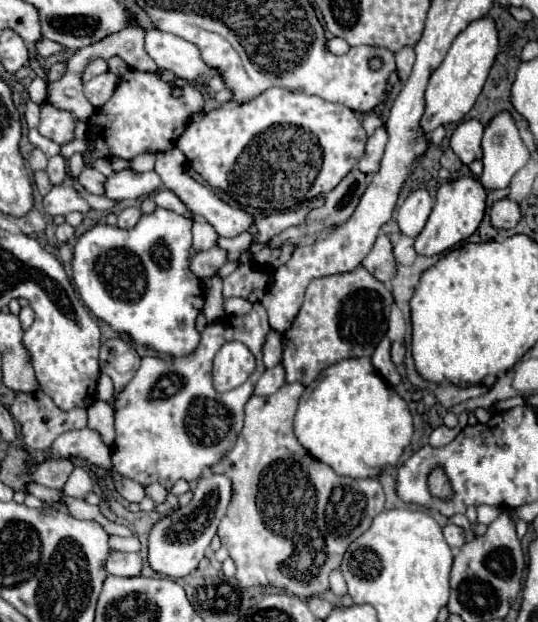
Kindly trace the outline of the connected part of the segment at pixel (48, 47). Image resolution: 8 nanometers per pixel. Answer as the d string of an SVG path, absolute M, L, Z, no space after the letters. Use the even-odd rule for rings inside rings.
M39 39L35 45L33 45L33 53L37 57L49 57L53 53L59 53L63 47L55 41L49 41L49 39Z

